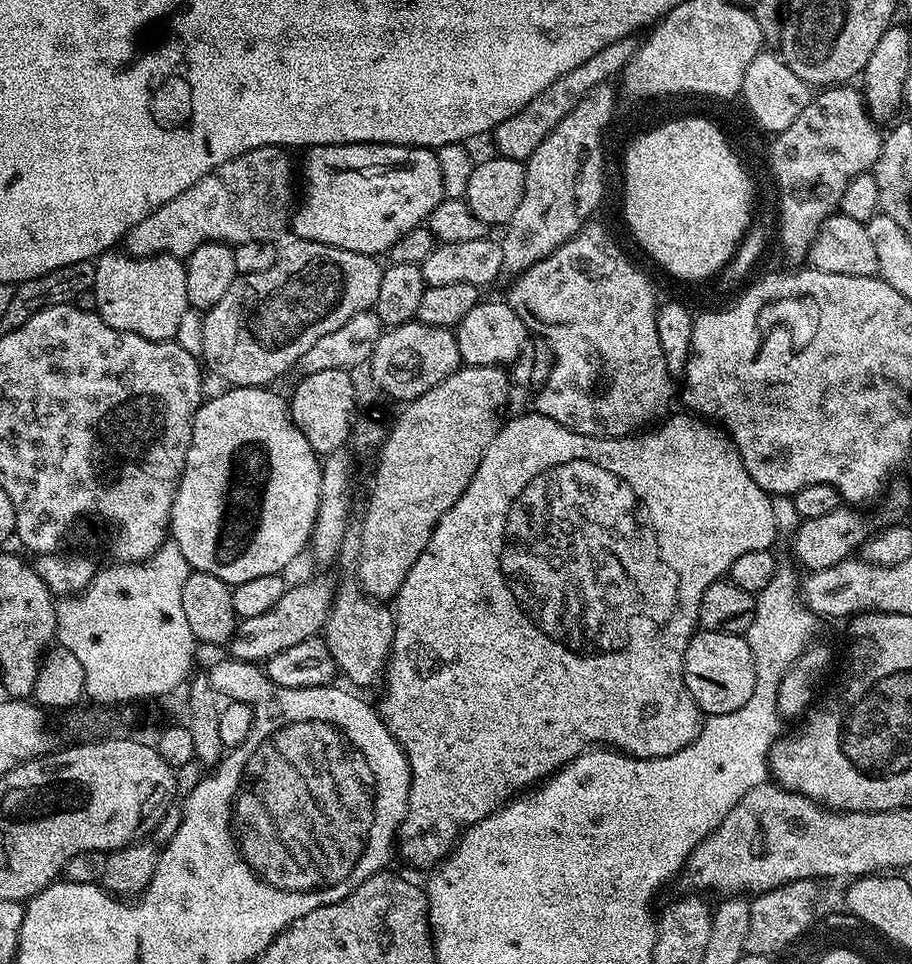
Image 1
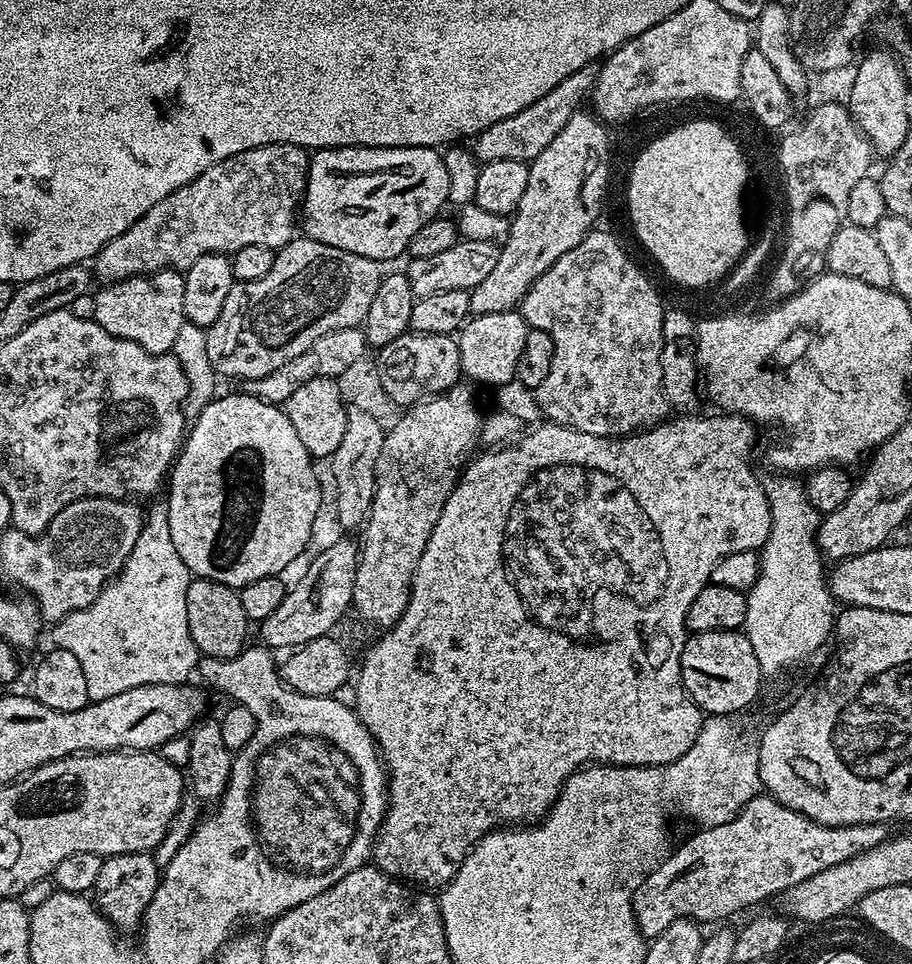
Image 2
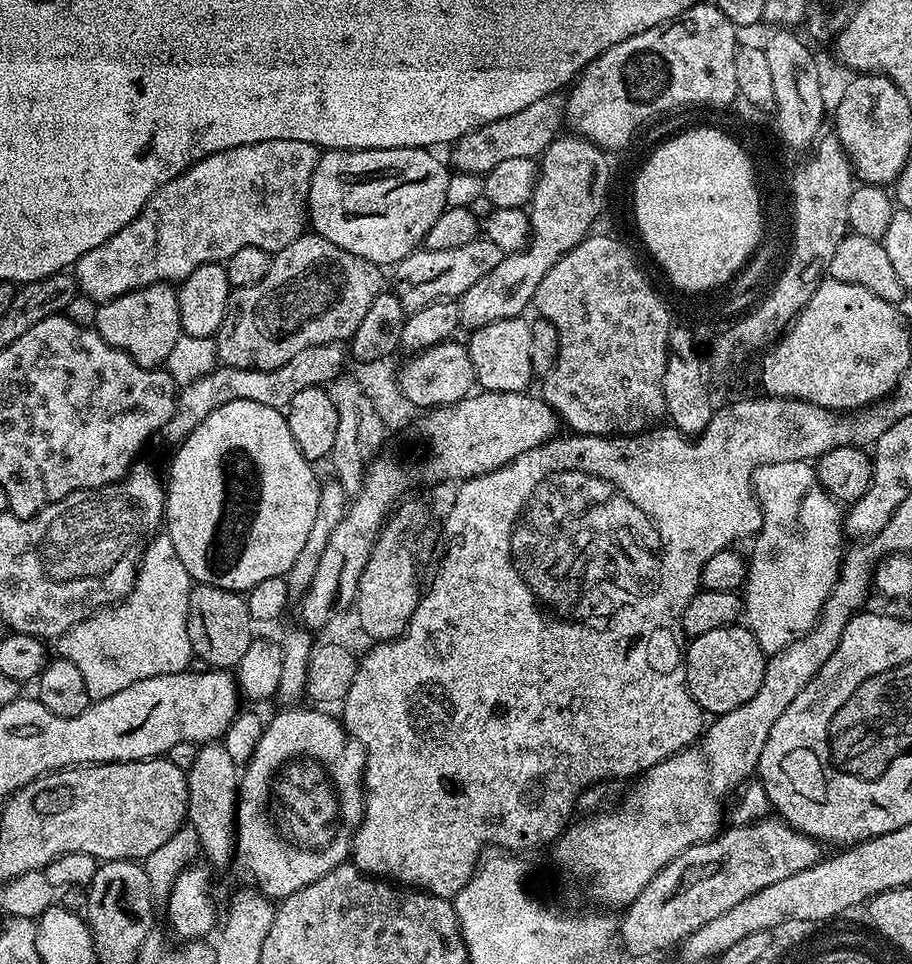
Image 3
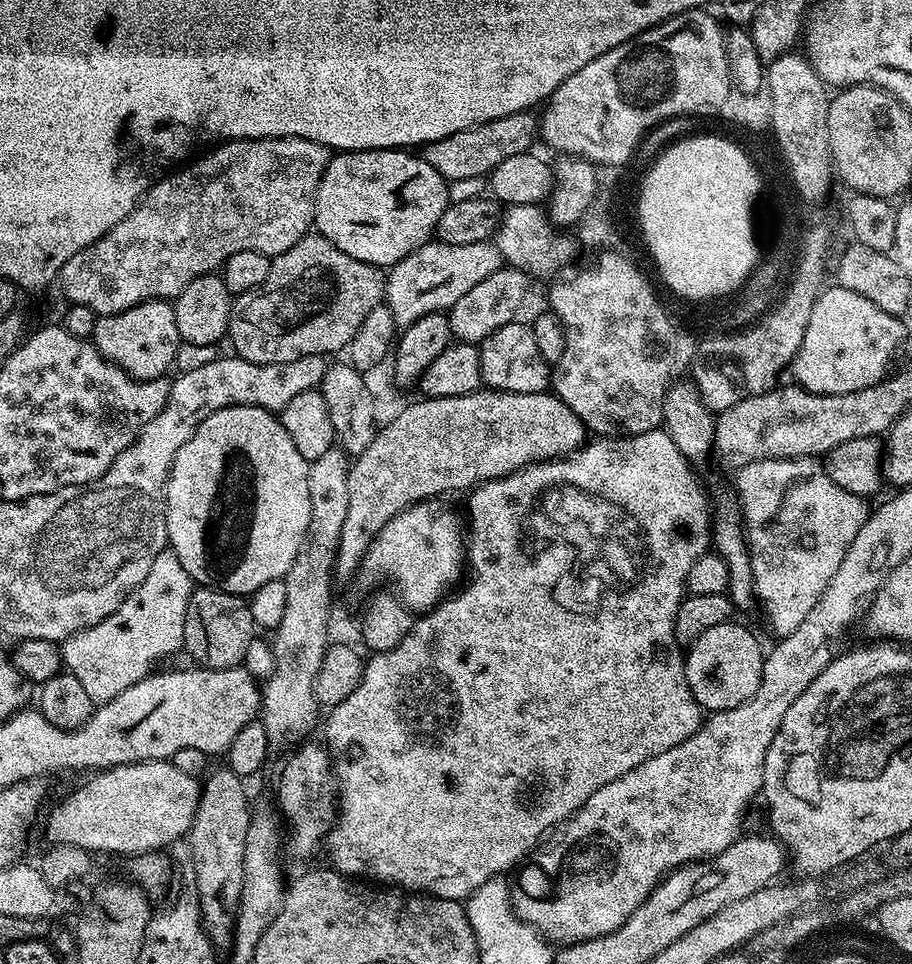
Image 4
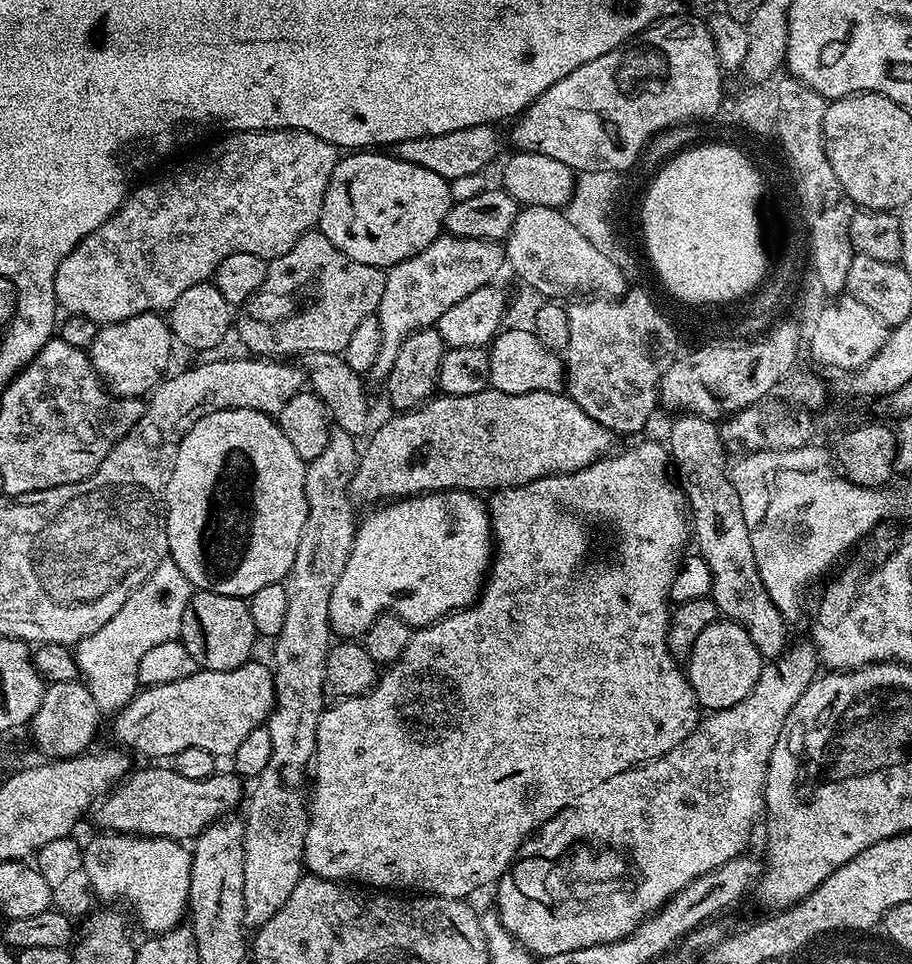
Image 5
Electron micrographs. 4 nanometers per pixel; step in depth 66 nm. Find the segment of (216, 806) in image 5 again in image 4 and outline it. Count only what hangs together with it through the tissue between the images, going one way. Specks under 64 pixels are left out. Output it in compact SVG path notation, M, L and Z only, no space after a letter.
M147 760L141 764L120 764L116 768L106 768L96 770L91 773L89 780L84 780L77 786L73 792L68 792L52 809L48 812L48 817L44 820L44 836L48 839L49 845L53 844L73 844L74 846L82 846L87 852L99 854L99 852L117 852L123 858L131 858L134 856L144 856L148 852L160 852L161 850L171 849L176 841L183 841L194 822L194 814L198 808L200 801L201 781L190 774L182 774L182 770L178 770L178 766L174 766L171 760Z

